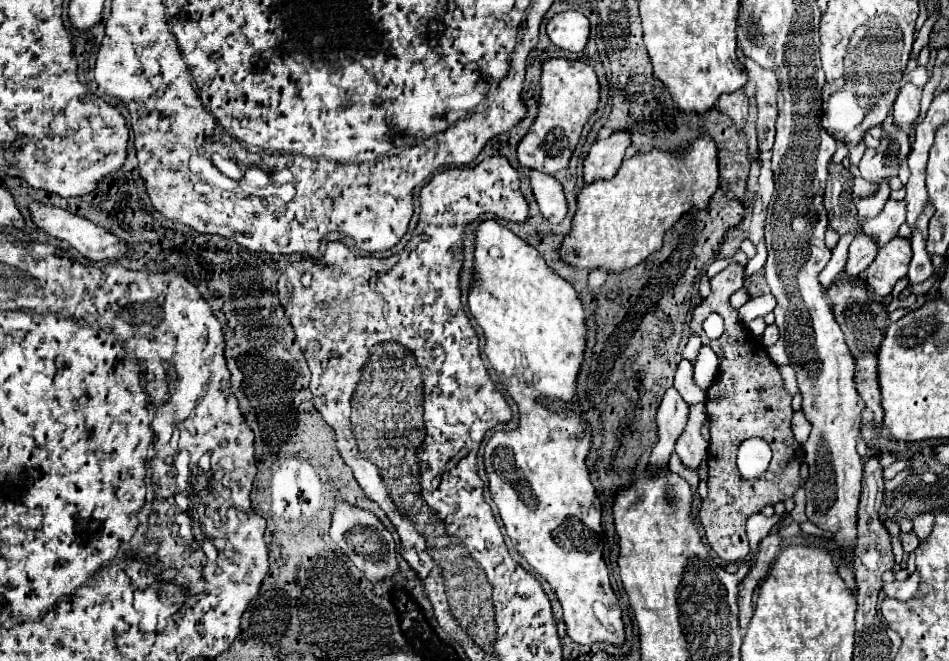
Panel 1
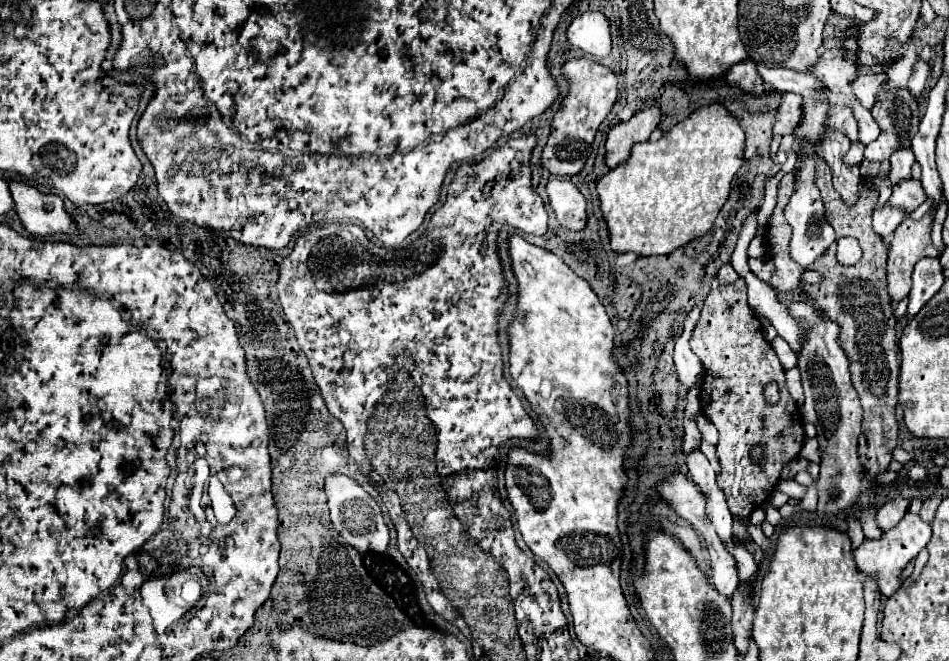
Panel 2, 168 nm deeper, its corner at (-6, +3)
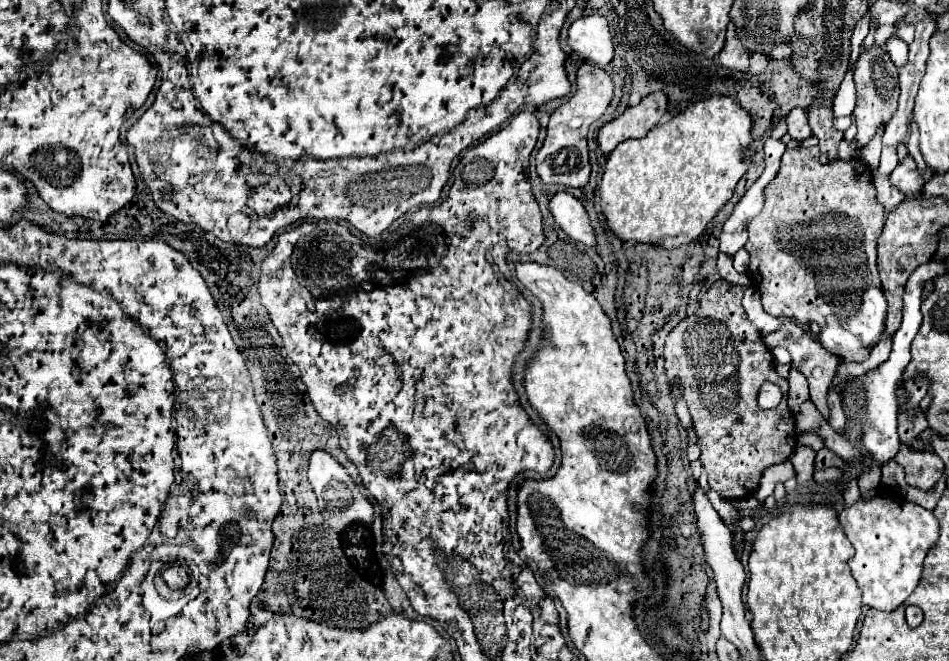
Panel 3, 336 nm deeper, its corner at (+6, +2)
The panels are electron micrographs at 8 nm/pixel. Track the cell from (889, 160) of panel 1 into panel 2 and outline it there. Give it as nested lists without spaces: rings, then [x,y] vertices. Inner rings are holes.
[[[888,87],[882,93],[878,93],[876,97],[876,105],[872,107],[872,117],[878,121],[882,133],[874,143],[866,145],[864,157],[868,161],[876,161],[882,163],[886,159],[890,159],[890,155],[900,149],[900,147],[910,147],[912,135],[918,131],[918,123],[920,123],[920,113],[918,113],[918,103],[914,97],[910,97],[908,89],[898,89],[898,87]]]

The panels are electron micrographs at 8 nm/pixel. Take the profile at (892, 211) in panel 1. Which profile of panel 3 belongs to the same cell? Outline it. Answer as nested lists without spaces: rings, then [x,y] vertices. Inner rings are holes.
[[[910,154],[896,166],[896,170],[890,174],[890,180],[906,194],[906,198],[916,196],[916,192],[920,192],[924,186],[920,170]]]

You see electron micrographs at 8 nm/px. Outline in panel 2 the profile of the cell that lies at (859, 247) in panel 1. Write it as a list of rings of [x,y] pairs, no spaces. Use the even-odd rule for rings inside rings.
[[[884,205],[874,211],[872,227],[882,237],[882,241],[888,241],[888,237],[902,223],[902,219],[904,217],[902,217],[902,213],[898,213],[898,209],[890,209],[890,205]]]

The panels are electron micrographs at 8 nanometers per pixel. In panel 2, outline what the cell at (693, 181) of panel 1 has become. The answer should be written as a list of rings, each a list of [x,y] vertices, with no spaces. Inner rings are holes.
[[[714,103],[696,111],[690,119],[680,121],[674,129],[670,129],[666,137],[650,143],[648,137],[656,129],[658,121],[658,107],[648,107],[636,113],[630,121],[614,125],[608,133],[604,163],[610,167],[610,171],[598,181],[596,189],[600,199],[600,211],[606,219],[614,253],[636,253],[640,257],[654,257],[662,253],[672,253],[688,241],[704,235],[712,227],[718,211],[730,195],[732,177],[742,167],[744,131],[722,105]]]

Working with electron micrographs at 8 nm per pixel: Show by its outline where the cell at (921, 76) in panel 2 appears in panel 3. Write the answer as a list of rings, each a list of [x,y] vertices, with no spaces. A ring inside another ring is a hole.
[[[890,36],[888,42],[886,42],[886,48],[888,48],[890,58],[896,62],[896,66],[902,68],[906,64],[906,60],[908,60],[908,46],[900,38]]]

